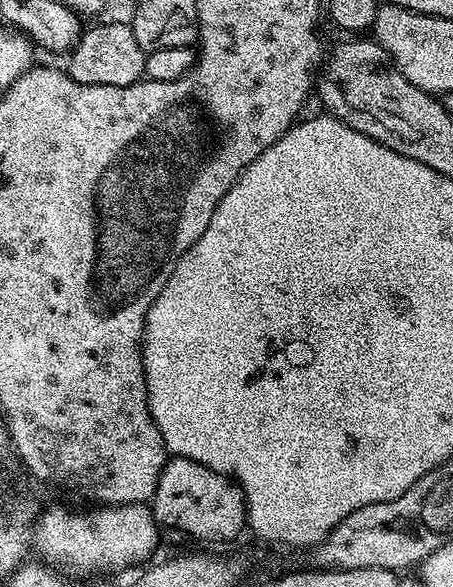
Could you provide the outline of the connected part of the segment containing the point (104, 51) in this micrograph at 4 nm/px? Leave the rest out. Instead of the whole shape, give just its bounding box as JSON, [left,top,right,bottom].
[68,20,146,87]

